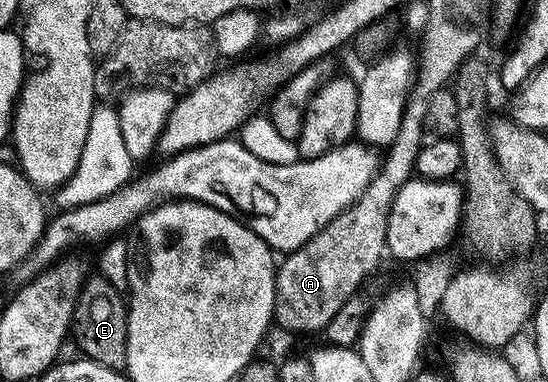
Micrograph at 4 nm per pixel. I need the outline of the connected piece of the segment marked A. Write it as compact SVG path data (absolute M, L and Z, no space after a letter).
M406 117L402 119L399 125L399 133L395 141L389 144L387 154L389 156L382 158L379 163L377 176L372 179L361 196L351 206L346 209L342 215L332 219L325 228L317 235L311 237L298 251L290 251L280 260L277 272L277 303L273 307L276 326L286 327L289 331L317 331L324 332L327 321L343 309L343 305L348 299L358 294L362 290L361 286L365 283L365 278L376 269L381 263L381 258L386 258L387 248L387 221L391 213L391 205L395 201L395 193L408 179L414 178L415 157L423 145L421 139L423 132L423 123L420 118L412 119Z

